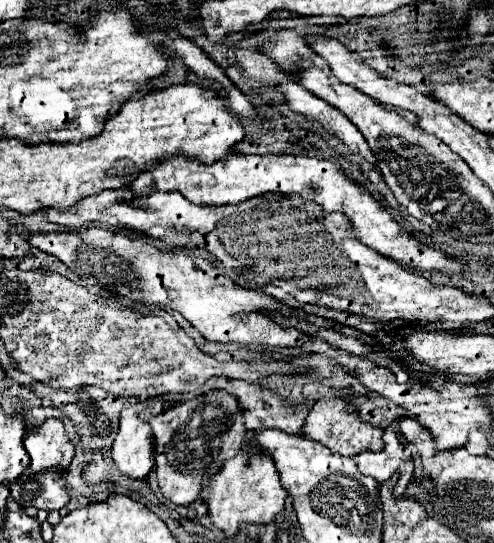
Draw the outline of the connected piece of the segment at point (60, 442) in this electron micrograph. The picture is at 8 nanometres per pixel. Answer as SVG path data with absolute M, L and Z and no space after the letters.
M48 418L36 430L26 432L24 446L32 460L26 474L46 468L66 468L74 458L74 444L66 436L62 420L56 418Z

